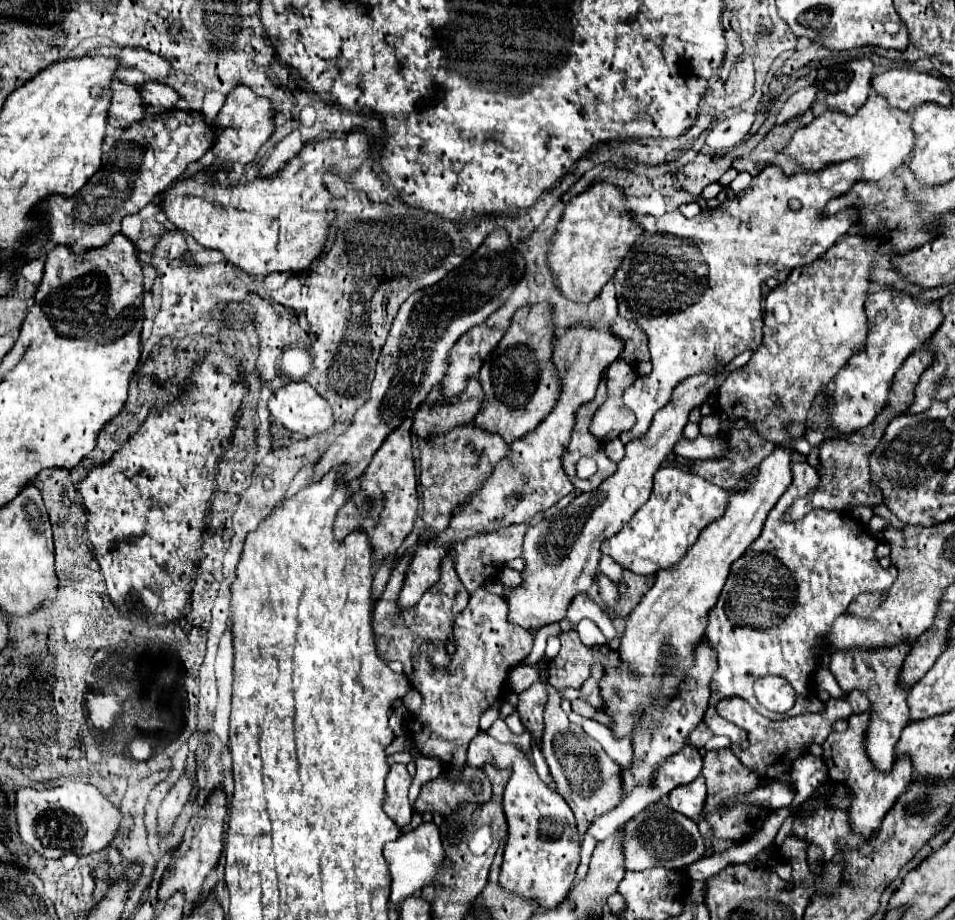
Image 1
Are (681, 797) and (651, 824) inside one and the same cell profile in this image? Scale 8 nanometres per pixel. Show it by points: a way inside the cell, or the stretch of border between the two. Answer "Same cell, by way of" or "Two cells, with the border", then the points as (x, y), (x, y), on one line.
Two cells, with the border (666, 799), (667, 804), (672, 809), (674, 809), (675, 812), (681, 813), (686, 817), (693, 819), (697, 823), (700, 833), (704, 834)

